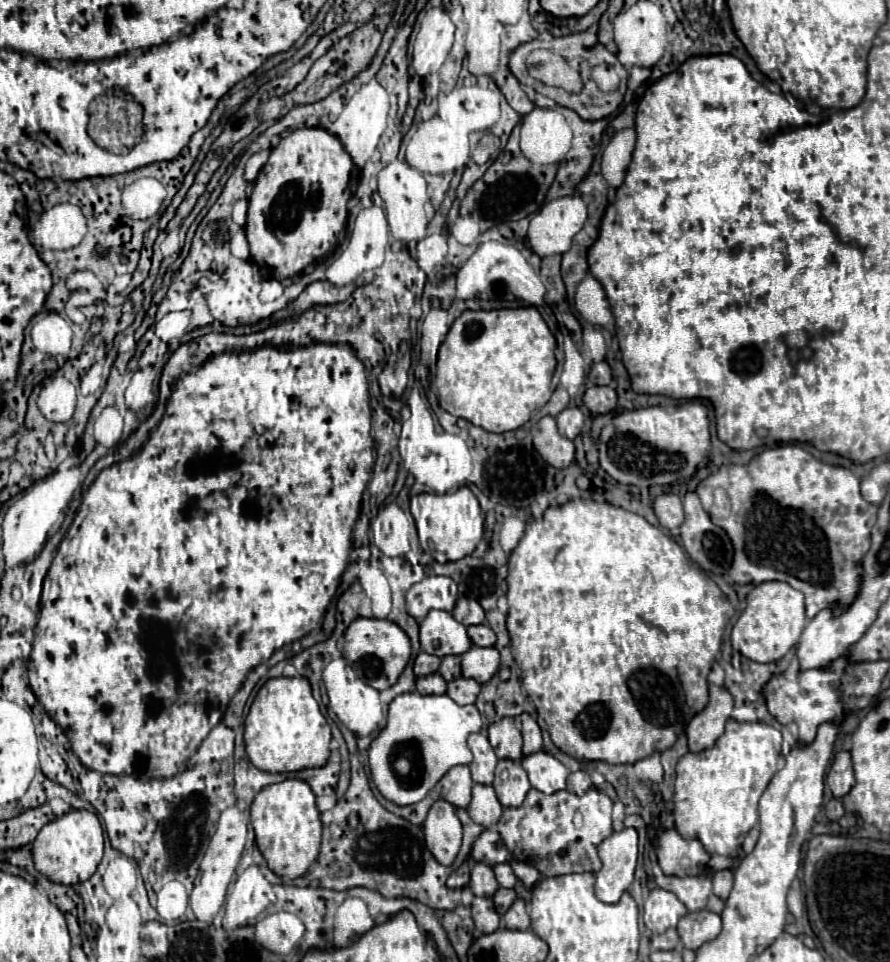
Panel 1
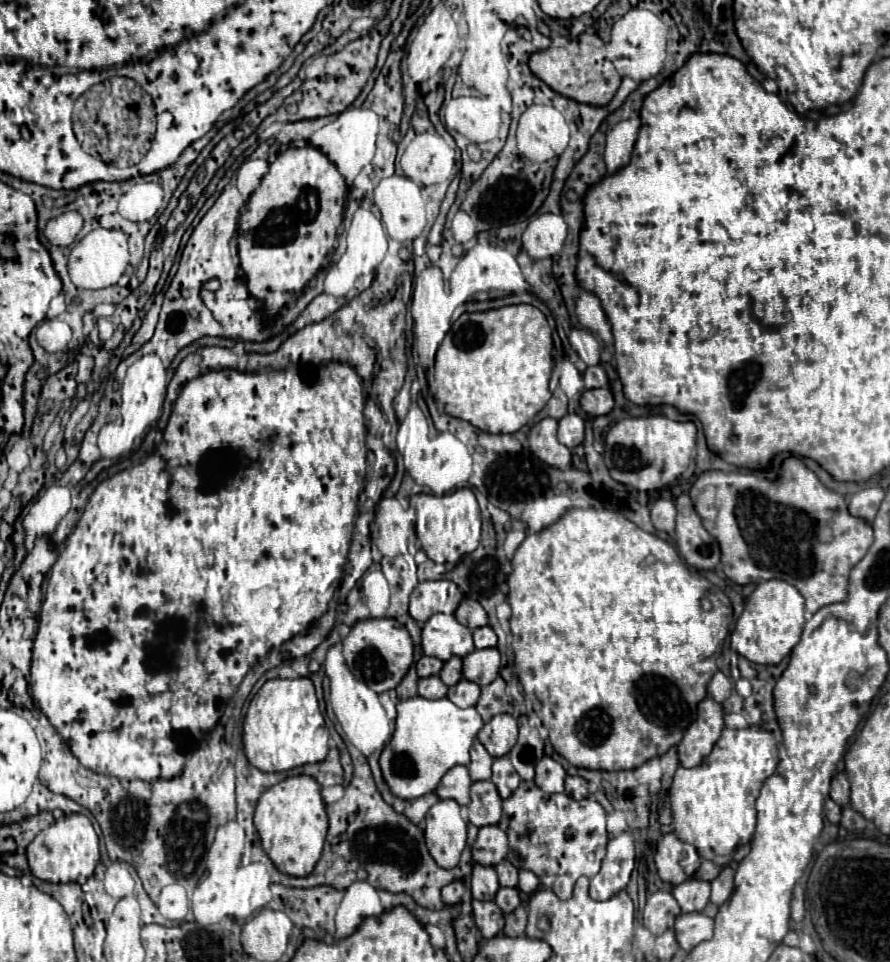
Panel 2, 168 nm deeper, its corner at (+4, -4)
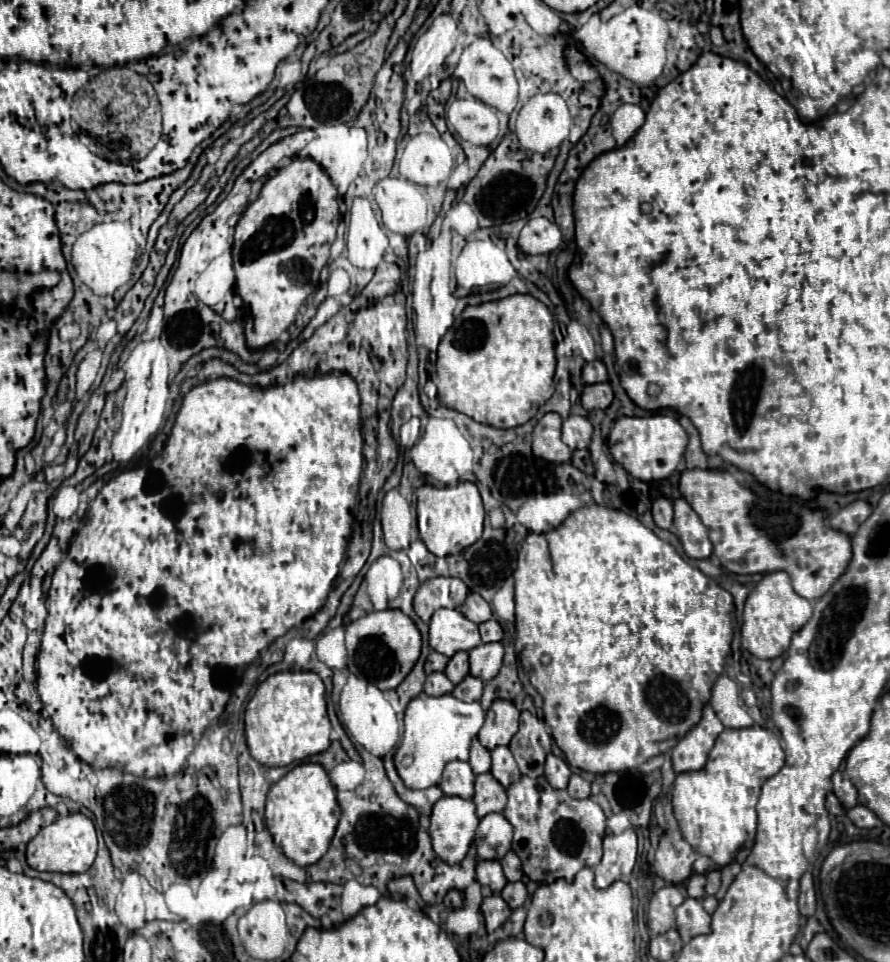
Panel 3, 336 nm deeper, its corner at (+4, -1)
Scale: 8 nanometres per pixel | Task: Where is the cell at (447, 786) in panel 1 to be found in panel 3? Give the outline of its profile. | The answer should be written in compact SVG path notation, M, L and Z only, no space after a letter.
M452 760L446 764L440 788L448 796L460 796L460 798L472 798L474 796L474 780L476 774L472 772L468 762Z

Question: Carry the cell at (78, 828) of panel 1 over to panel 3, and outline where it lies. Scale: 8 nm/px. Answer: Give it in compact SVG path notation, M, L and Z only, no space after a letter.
M76 812L70 816L58 818L58 820L54 820L54 824L42 828L42 832L38 832L38 836L34 836L34 840L30 840L26 858L28 858L28 864L40 872L62 872L62 874L86 872L96 858L97 849L97 833L92 820L88 816Z

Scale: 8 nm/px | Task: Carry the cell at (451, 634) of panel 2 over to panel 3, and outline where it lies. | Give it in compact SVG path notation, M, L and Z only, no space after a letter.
M440 608L430 620L430 646L444 654L454 656L460 650L472 650L480 644L478 624L462 616L460 610Z

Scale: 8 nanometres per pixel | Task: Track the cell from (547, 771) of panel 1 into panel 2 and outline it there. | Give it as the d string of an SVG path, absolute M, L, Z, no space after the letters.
M542 757L536 767L536 777L534 783L546 791L546 793L562 793L564 791L564 779L566 771L560 763L556 763L550 757Z

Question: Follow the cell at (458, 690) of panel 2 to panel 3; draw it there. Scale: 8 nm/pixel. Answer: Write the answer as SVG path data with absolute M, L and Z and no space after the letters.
M466 676L460 684L456 684L452 696L458 700L464 700L464 702L474 702L474 700L480 700L482 686L484 686L484 682L478 680L476 676Z

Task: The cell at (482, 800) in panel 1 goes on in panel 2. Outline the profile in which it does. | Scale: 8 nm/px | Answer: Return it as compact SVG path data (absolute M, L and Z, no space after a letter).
M476 781L470 789L468 821L476 827L498 825L502 815L502 799L492 781Z

